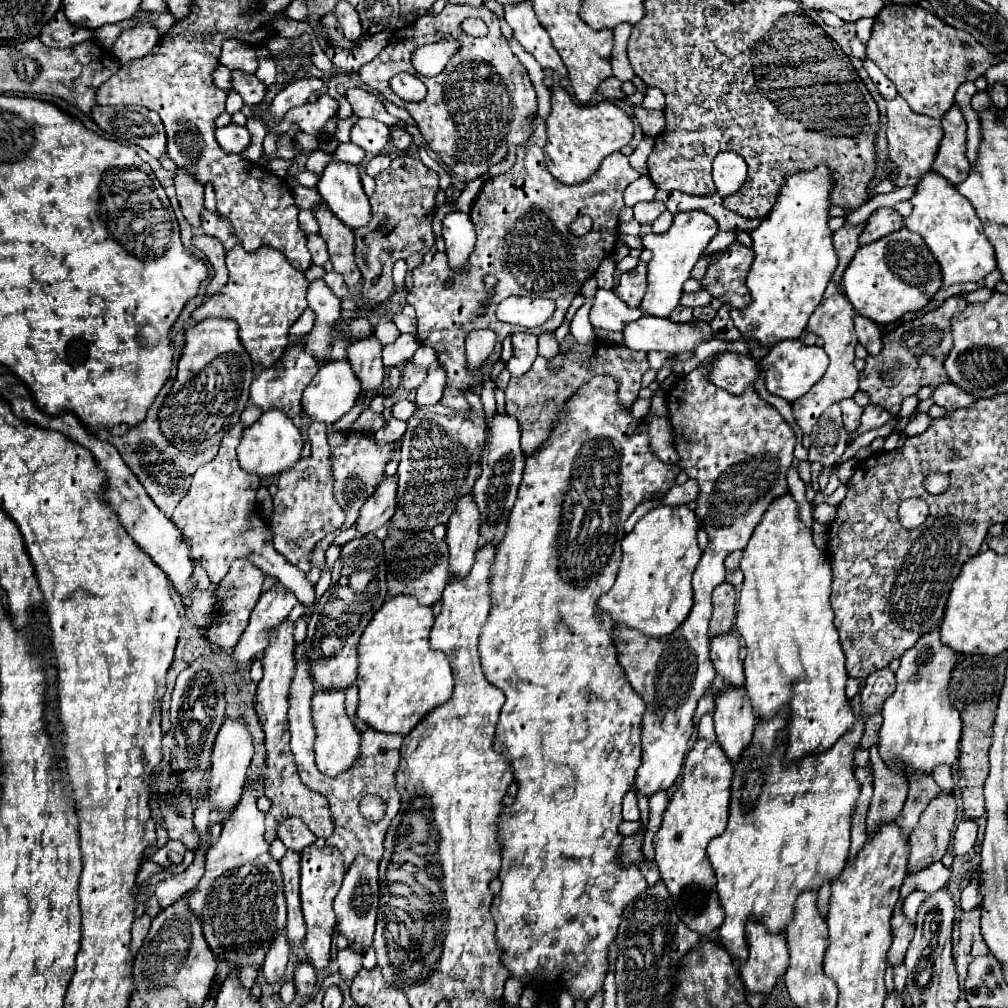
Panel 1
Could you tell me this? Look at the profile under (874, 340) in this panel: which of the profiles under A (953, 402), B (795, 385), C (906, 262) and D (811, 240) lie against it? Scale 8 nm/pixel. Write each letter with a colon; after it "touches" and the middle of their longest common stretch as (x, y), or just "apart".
A: apart
B: apart
C: touches (869, 318)
D: apart

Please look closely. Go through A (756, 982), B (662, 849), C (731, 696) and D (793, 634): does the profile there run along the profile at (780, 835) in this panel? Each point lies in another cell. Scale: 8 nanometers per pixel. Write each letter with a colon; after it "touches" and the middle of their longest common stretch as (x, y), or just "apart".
A: touches (746, 936)
B: touches (707, 853)
C: touches (749, 743)
D: touches (814, 752)

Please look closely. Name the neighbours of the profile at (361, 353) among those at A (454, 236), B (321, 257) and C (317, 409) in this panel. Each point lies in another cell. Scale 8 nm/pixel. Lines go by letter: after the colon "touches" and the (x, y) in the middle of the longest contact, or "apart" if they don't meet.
A: apart
B: apart
C: touches (356, 377)

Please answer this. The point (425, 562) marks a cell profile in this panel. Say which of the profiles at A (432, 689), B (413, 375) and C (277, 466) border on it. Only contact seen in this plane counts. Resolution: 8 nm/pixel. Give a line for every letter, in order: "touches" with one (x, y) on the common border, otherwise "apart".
A: touches (411, 596)
B: apart
C: apart

